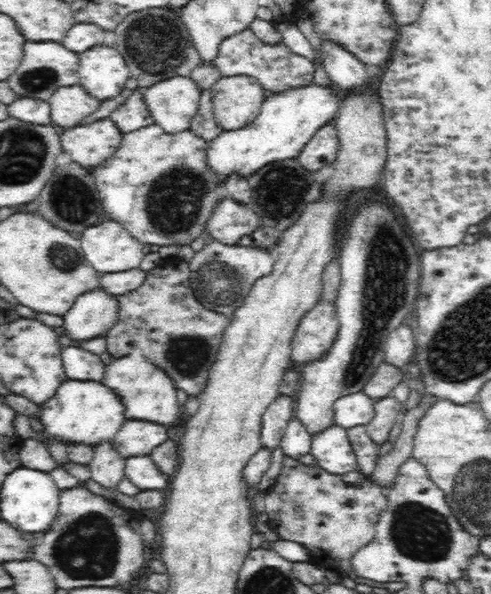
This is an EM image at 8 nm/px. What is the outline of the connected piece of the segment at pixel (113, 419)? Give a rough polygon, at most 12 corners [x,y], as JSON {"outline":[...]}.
{"outline":[[67,379],[37,426],[63,443],[109,442],[127,421],[101,382]]}

